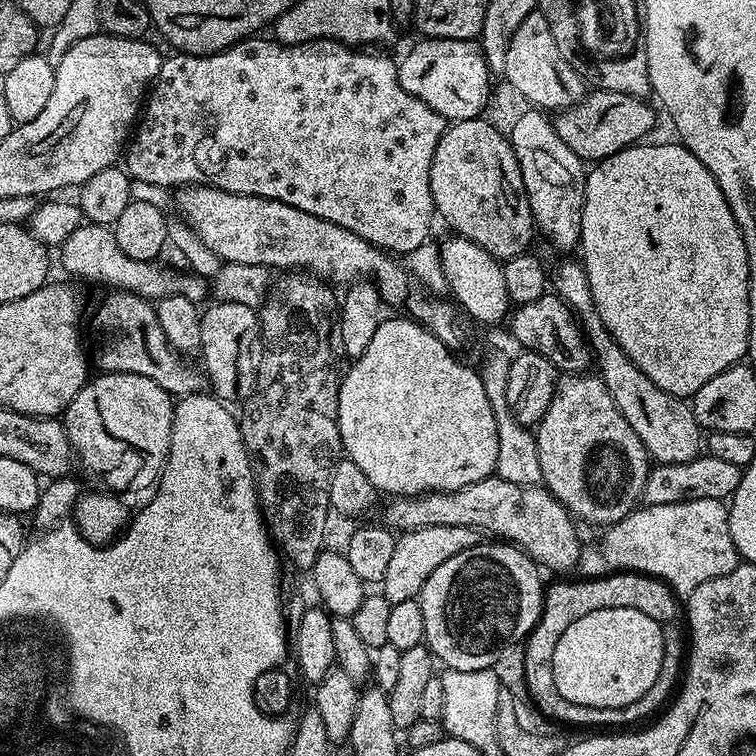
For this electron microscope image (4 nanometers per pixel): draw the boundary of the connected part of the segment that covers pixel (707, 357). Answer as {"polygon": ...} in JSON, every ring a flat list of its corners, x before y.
{"polygon":[[637,142,613,156,591,165,584,181,584,209,582,210,582,230,578,252,581,252,582,263,586,270,586,278,590,282,590,294,594,298,594,306,598,318,612,335,612,340,622,346,622,350,662,390,671,396,691,398,695,396,714,374,722,374,730,366,741,363,748,355,748,339,750,338,750,294,748,293,748,251,742,230,710,170,698,162,696,155,679,142,673,144,648,144]]}

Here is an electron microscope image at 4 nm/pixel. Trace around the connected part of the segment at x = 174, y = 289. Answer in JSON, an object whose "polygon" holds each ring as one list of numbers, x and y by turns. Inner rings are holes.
{"polygon":[[81,223,59,245,60,264,72,276,81,276,84,280,97,280,100,284,109,284,112,290,122,289,133,292,144,300,155,302,167,296,185,296,197,302,209,295,210,284,203,276,189,274,187,271,176,273,172,268,159,268,159,263,150,260,130,258,130,254,122,254,122,246,118,246,116,233,109,225]]}

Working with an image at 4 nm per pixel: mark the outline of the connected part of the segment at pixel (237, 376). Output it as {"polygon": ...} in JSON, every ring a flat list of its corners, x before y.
{"polygon":[[219,301,212,302,207,309,203,309,200,317,202,338,198,349,198,356,204,359,203,369,206,371,206,380,211,391,221,401,229,402,240,392,240,383,244,375,255,369,258,360,258,345,260,338,260,317,257,309,244,306,239,302]]}

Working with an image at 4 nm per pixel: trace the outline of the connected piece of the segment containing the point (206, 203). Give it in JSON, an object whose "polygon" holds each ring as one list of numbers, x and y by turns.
{"polygon":[[209,184,177,187,174,208,175,204,180,211,177,212,179,219,185,220,221,261,230,264,260,264,269,270,303,270,333,286,347,286,361,278,371,278,385,305,404,304,409,299,407,315,417,324,424,325,447,348,459,350,464,344,466,320,455,303,440,304,436,301,439,299,423,291,412,296,413,277,401,261,400,264,396,261,399,259,395,255,377,248,370,241,334,222,326,222,326,218,306,214,306,210,298,210,294,206,286,206,286,202,234,194,211,188]]}

